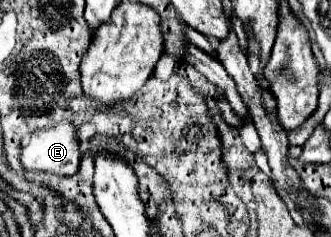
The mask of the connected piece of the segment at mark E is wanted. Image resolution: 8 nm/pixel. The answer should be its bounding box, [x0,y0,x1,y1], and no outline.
[22,121,80,177]

